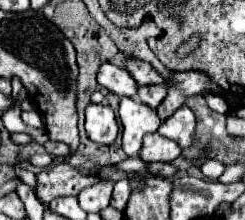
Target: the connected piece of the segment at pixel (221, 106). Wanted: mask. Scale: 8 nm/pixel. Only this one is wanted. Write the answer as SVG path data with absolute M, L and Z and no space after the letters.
M210 94L206 96L206 104L210 106L210 110L218 112L218 114L226 114L228 112L228 106L226 106L226 100L222 94Z

